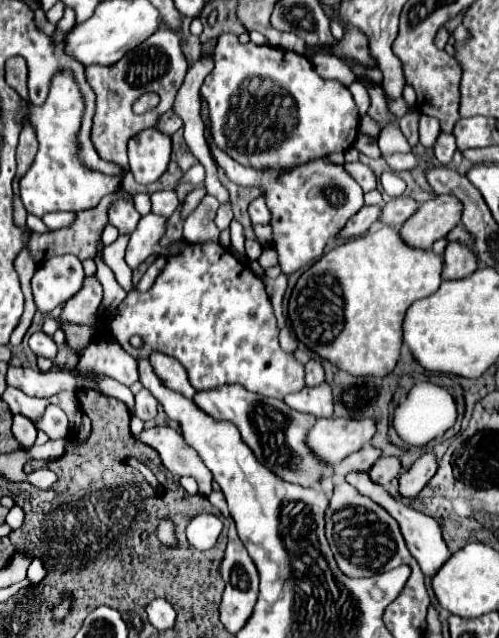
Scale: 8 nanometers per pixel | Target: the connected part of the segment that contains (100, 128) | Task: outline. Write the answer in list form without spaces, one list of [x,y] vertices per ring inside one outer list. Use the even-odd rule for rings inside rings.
[[[158,30],[140,46],[130,50],[124,58],[120,58],[114,66],[88,66],[86,78],[92,90],[96,92],[96,114],[90,132],[90,140],[100,154],[102,160],[108,160],[122,168],[122,174],[128,174],[128,138],[136,136],[144,128],[152,128],[158,124],[160,116],[174,106],[174,98],[182,80],[186,76],[186,58],[180,48],[180,40],[170,30]],[[144,92],[158,92],[160,104],[146,114],[136,116],[132,112],[134,100]]]

